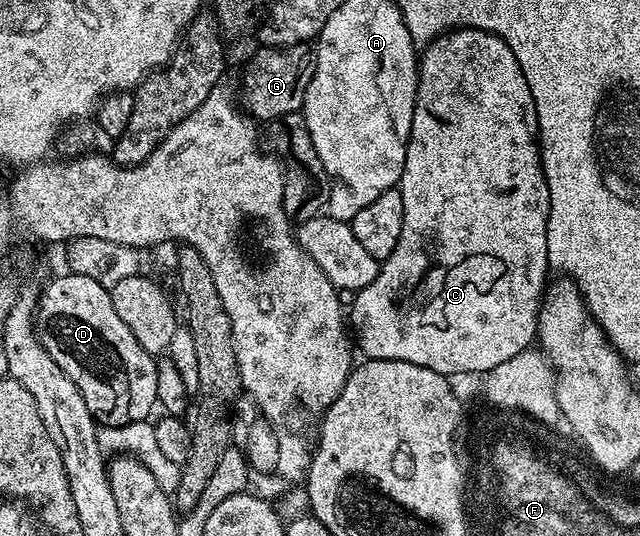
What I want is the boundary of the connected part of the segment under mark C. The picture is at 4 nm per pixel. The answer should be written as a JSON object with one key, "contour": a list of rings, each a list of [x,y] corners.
{"contour":[[[455,28],[439,34],[437,40],[421,51],[418,91],[400,189],[404,200],[404,228],[400,232],[400,240],[396,240],[396,248],[392,248],[390,255],[381,259],[376,280],[357,291],[353,295],[354,303],[348,306],[348,318],[352,323],[357,349],[359,346],[367,359],[404,360],[447,376],[482,376],[496,368],[496,364],[504,364],[504,360],[512,360],[512,356],[531,349],[536,342],[538,308],[548,282],[546,274],[550,270],[546,235],[550,193],[542,171],[536,104],[532,100],[532,92],[528,92],[528,80],[524,80],[524,72],[520,72],[520,64],[516,64],[516,56],[512,56],[512,48],[508,48],[498,34],[487,30]]]}

